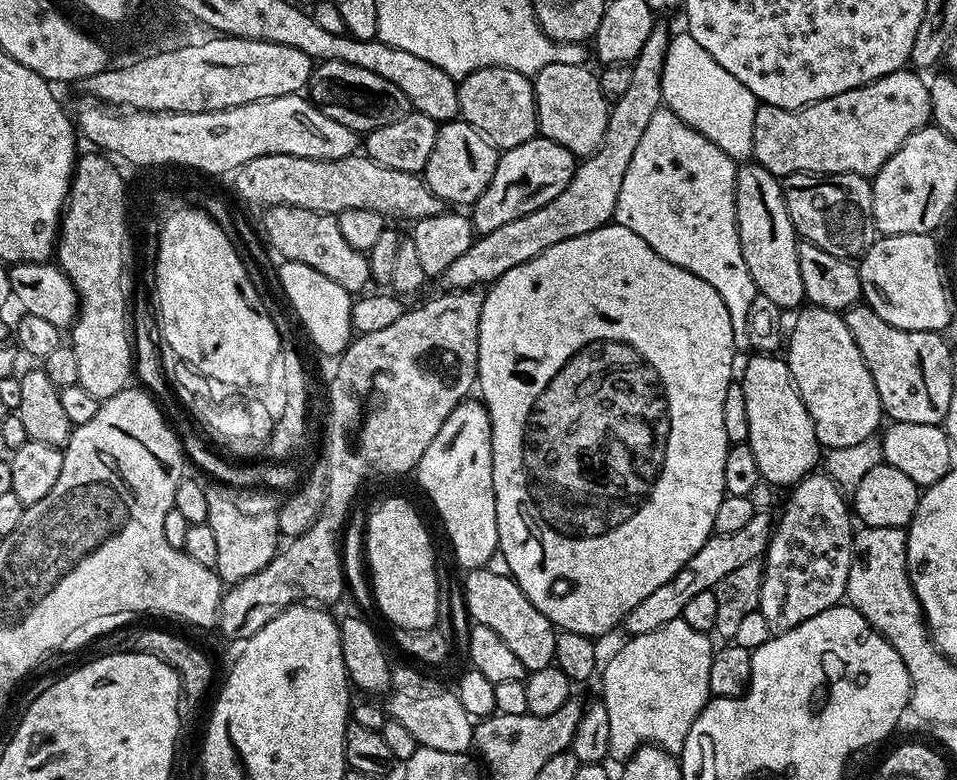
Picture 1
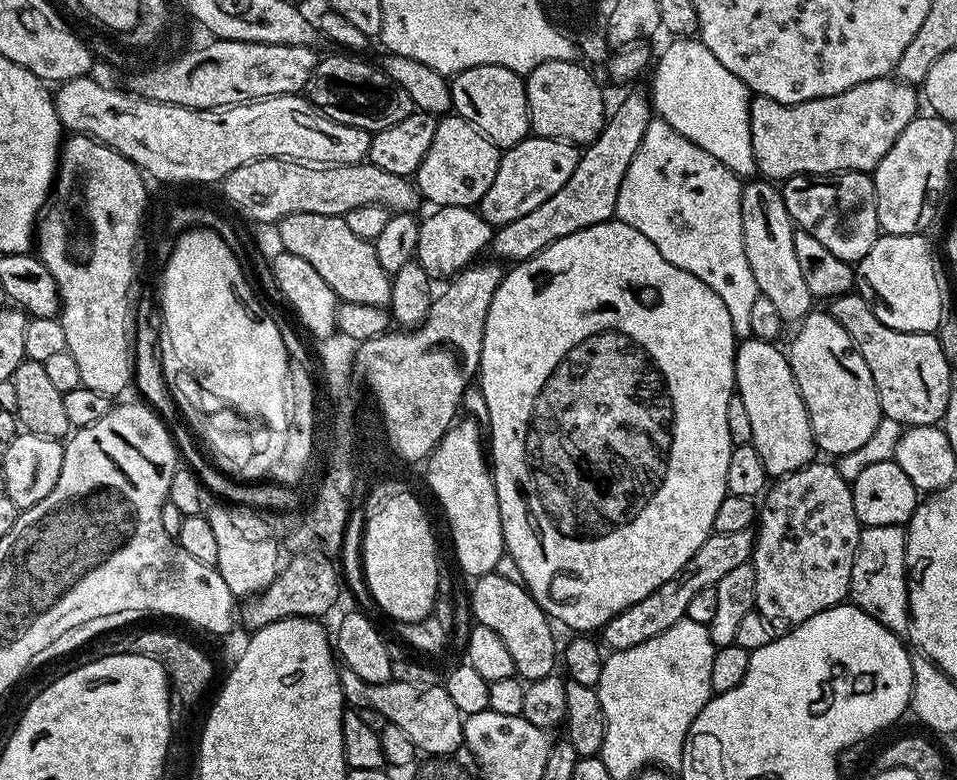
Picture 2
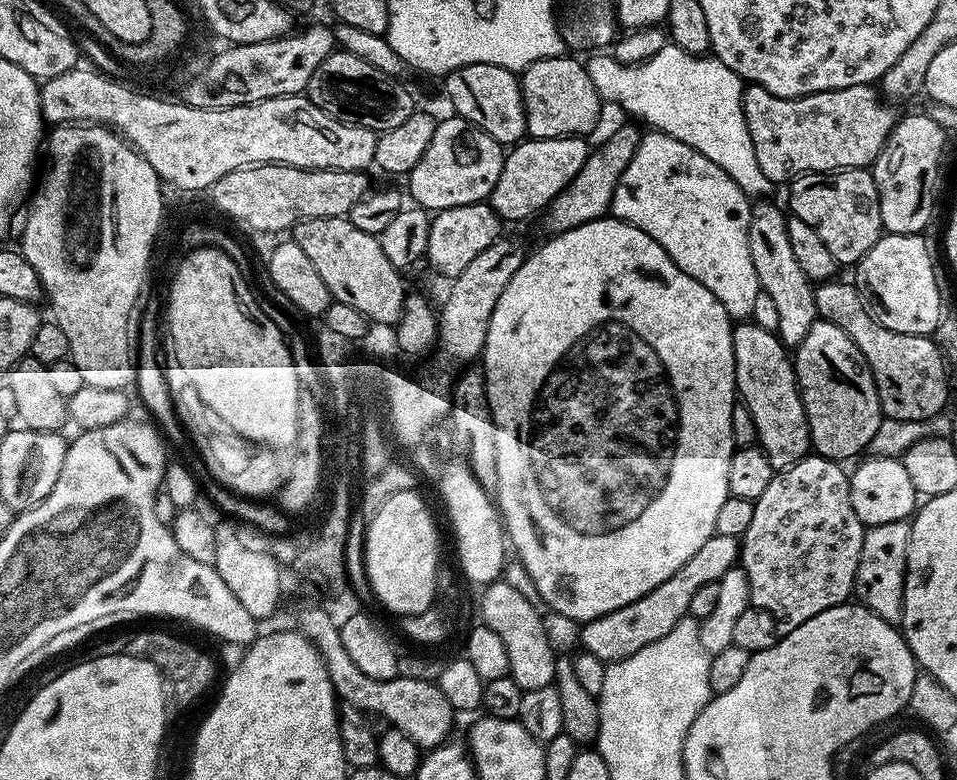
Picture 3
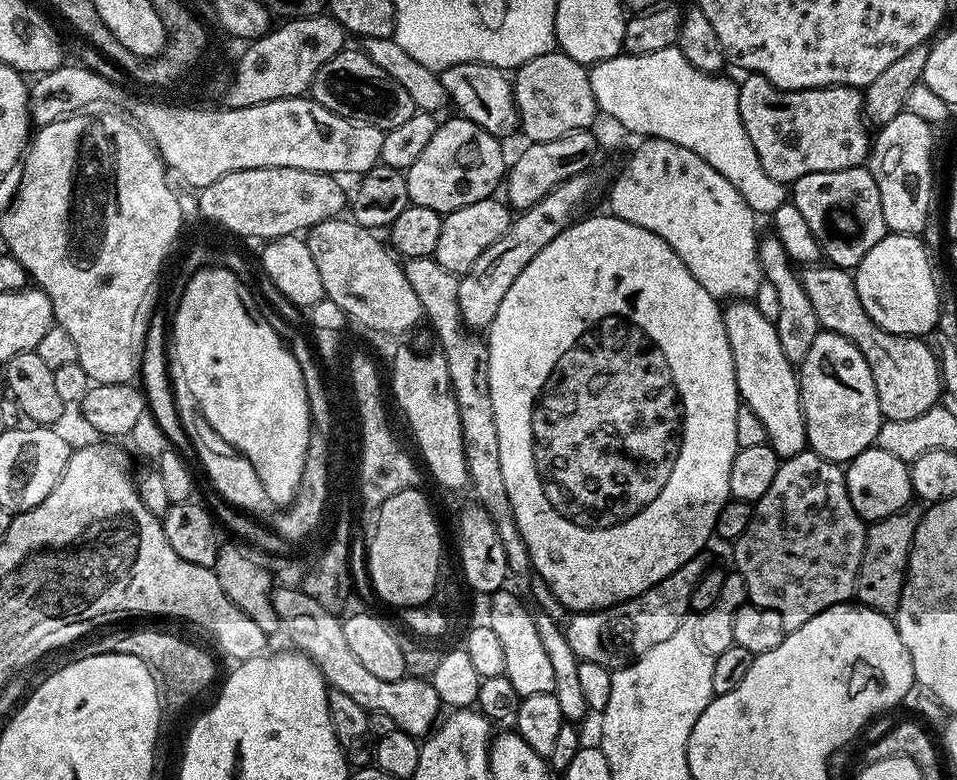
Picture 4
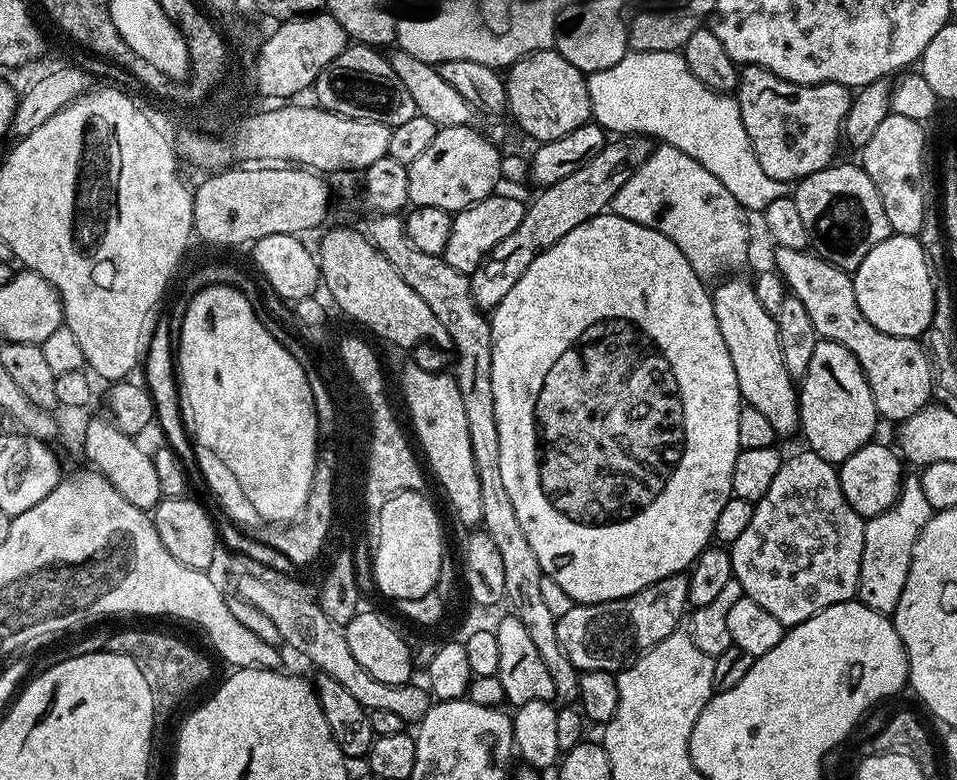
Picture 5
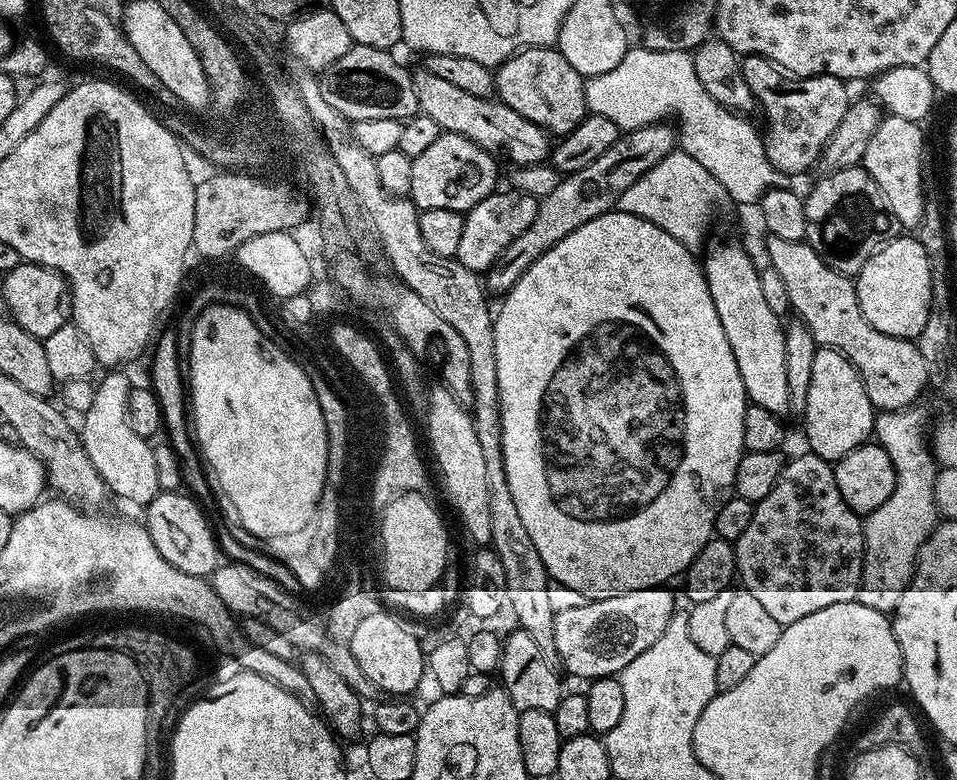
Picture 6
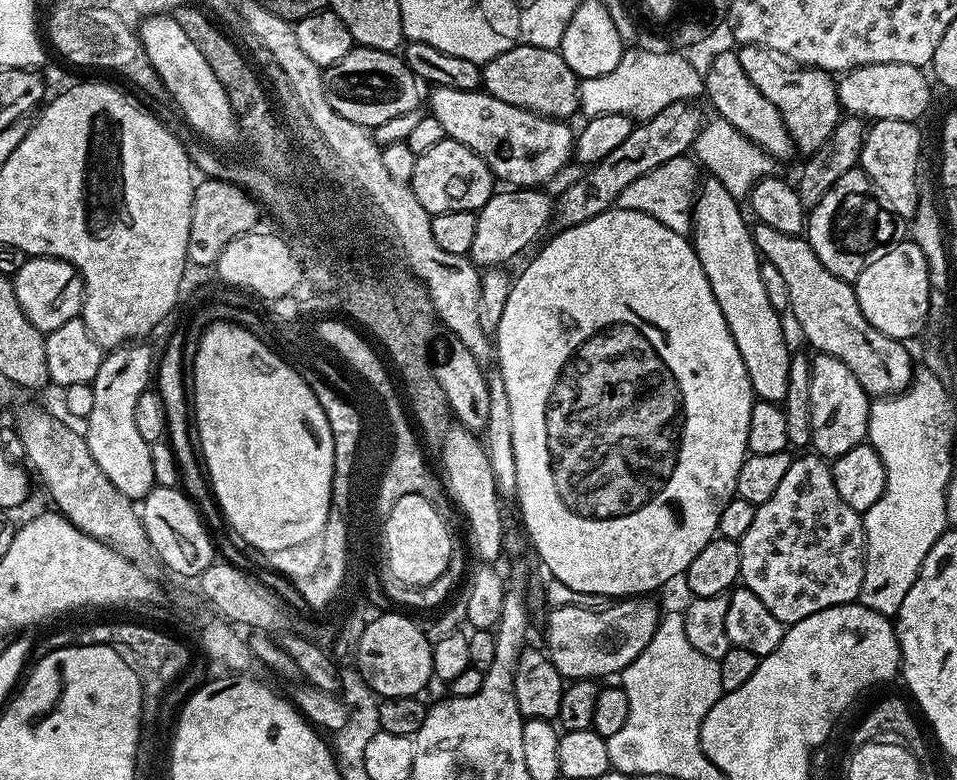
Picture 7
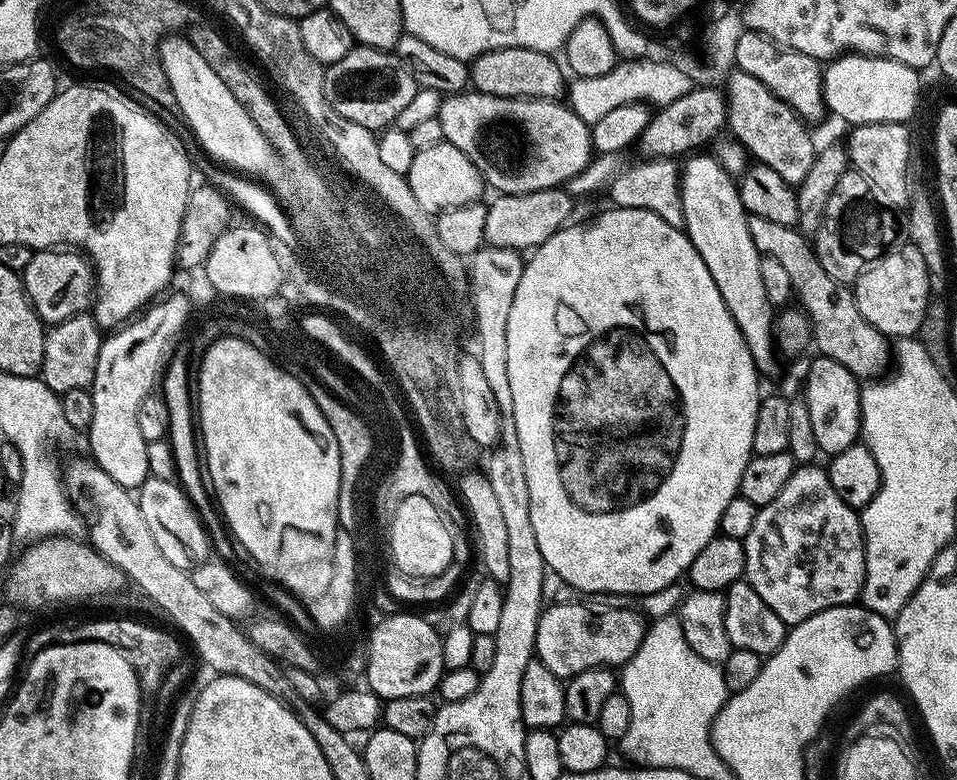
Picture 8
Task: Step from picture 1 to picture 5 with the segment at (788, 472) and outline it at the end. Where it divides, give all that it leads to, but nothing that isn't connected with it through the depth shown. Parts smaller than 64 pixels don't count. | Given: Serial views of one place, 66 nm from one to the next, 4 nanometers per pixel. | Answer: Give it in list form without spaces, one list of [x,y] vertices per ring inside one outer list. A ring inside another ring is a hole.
[[[740,278],[721,279],[715,285],[717,288],[711,289],[710,295],[714,318],[718,318],[718,330],[722,330],[726,350],[730,350],[730,358],[734,362],[734,374],[738,378],[743,403],[760,411],[774,426],[777,437],[797,435],[800,432],[798,388],[782,362],[776,318],[762,310],[758,294],[754,294],[747,279],[736,279]]]

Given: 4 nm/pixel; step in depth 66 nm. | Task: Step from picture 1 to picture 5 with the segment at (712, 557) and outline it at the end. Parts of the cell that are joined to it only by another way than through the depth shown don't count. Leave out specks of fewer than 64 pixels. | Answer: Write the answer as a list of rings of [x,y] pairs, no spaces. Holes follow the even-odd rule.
[[[687,575],[662,578],[658,582],[646,586],[646,590],[638,590],[638,594],[630,594],[621,600],[611,600],[605,604],[573,603],[572,608],[567,610],[565,616],[557,619],[558,642],[562,646],[566,658],[570,658],[572,665],[580,672],[602,670],[616,674],[633,658],[647,652],[649,648],[662,642],[662,638],[677,631],[681,627],[680,619],[683,616],[685,619],[689,608]]]

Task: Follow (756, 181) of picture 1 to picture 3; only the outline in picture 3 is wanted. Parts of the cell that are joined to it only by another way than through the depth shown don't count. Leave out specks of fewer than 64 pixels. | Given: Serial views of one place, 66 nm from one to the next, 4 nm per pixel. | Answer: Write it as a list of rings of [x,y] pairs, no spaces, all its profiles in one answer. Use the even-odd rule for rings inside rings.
[[[760,198],[752,204],[752,217],[748,227],[750,258],[754,261],[754,270],[758,270],[760,290],[770,294],[770,299],[778,309],[778,335],[785,349],[794,350],[810,334],[810,326],[817,320],[816,289],[813,281],[802,274],[802,266],[794,259],[794,250],[790,247],[790,238],[786,235],[786,212],[783,207],[771,204],[771,199]]]

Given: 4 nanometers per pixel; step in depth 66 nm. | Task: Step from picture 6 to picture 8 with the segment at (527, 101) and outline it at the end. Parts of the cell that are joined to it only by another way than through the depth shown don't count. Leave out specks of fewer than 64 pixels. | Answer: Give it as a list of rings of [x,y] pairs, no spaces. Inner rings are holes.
[[[499,48],[483,52],[470,64],[470,84],[477,92],[491,96],[525,96],[539,100],[560,100],[566,92],[565,69],[555,55],[529,48]]]

